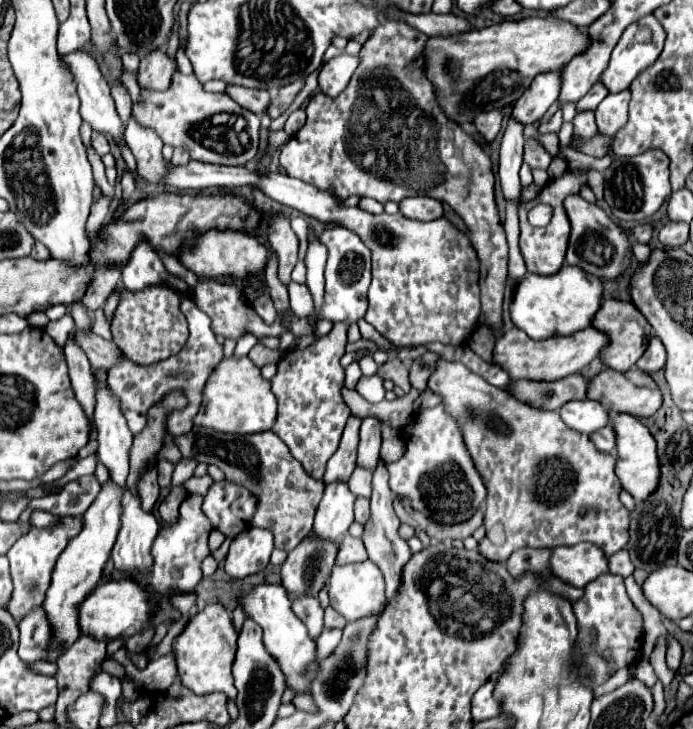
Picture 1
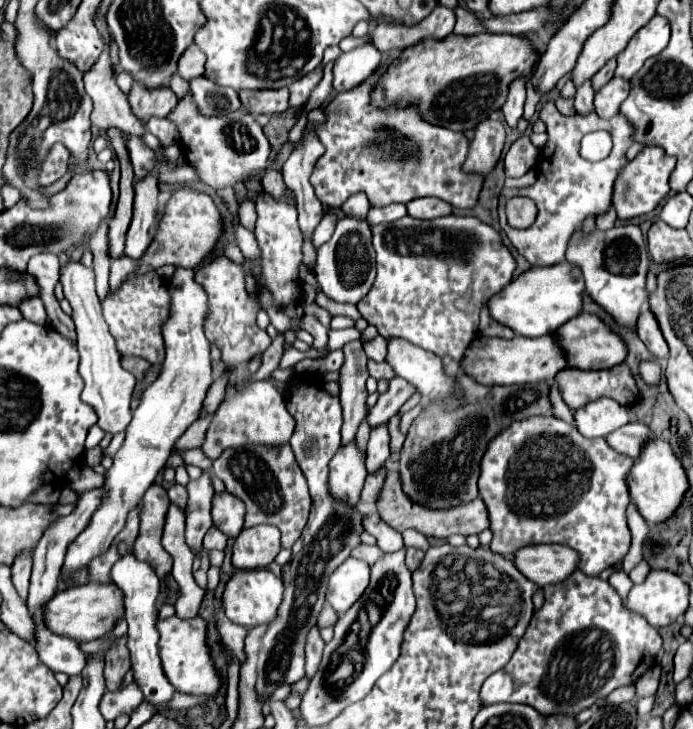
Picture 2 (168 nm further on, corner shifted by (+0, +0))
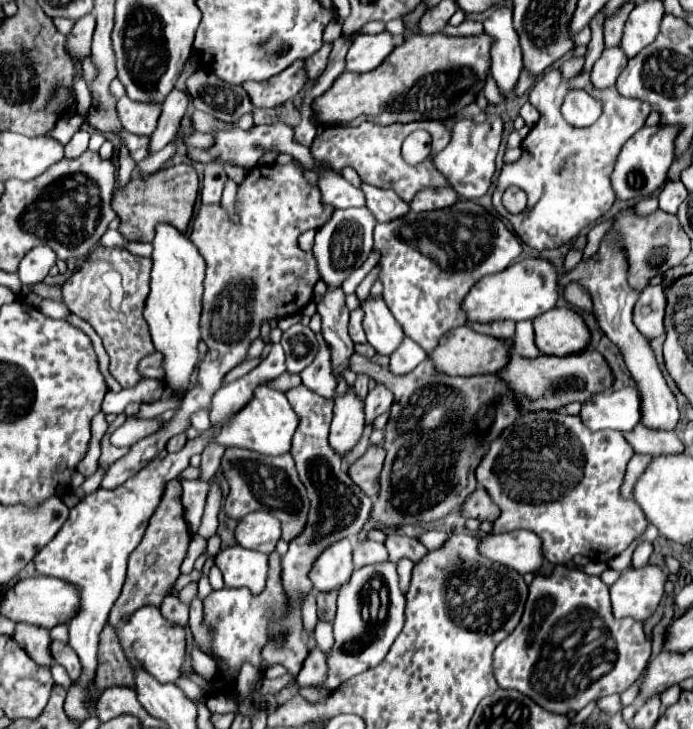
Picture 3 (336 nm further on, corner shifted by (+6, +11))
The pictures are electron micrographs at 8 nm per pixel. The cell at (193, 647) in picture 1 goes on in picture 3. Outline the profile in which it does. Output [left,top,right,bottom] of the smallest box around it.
[116,607,186,683]

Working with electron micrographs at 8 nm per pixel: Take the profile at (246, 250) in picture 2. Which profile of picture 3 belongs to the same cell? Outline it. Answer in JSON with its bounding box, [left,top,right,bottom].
[222,179,238,207]

